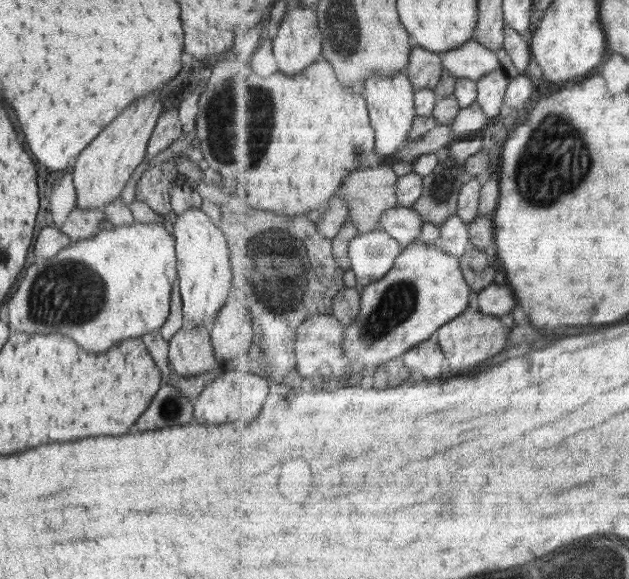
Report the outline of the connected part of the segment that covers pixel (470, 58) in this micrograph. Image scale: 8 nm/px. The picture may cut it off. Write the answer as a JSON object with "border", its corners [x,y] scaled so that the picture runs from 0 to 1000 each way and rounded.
{"border":[[[757,67],[734,83],[703,92],[703,98],[711,121],[731,135],[752,135],[762,140],[798,117],[792,90]]]}

